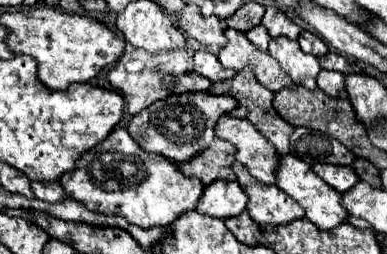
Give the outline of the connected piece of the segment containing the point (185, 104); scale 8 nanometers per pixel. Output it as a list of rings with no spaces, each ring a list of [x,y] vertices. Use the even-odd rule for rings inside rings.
[[[210,90],[176,94],[168,96],[166,100],[158,100],[144,112],[132,116],[128,122],[128,132],[146,152],[162,154],[168,160],[182,164],[210,146],[210,142],[214,140],[214,126],[218,118],[232,112],[234,108],[238,108],[238,102],[232,96],[218,96]]]

